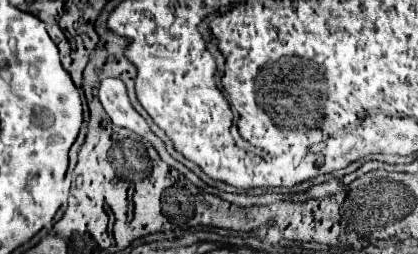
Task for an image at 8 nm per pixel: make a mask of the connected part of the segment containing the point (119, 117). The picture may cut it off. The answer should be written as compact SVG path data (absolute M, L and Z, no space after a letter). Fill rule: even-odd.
M105 79L105 81L101 81L99 99L101 99L101 103L103 103L107 115L111 117L111 121L113 121L115 125L127 127L127 129L139 133L141 137L145 137L145 139L157 149L159 157L161 157L167 165L171 165L171 167L175 167L179 173L183 173L191 183L195 183L195 181L199 179L191 169L187 169L185 165L181 165L179 161L175 161L175 159L165 151L163 141L149 129L147 121L133 109L133 105L131 105L131 101L129 101L129 97L127 97L127 89L125 89L125 85L123 85L121 79Z

